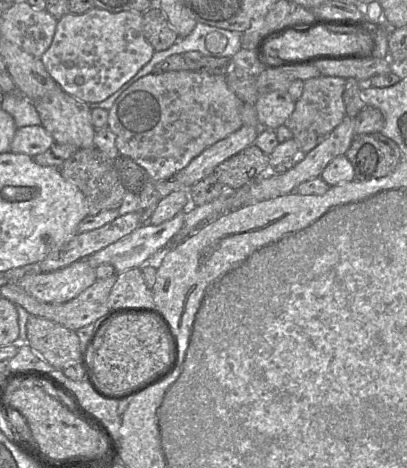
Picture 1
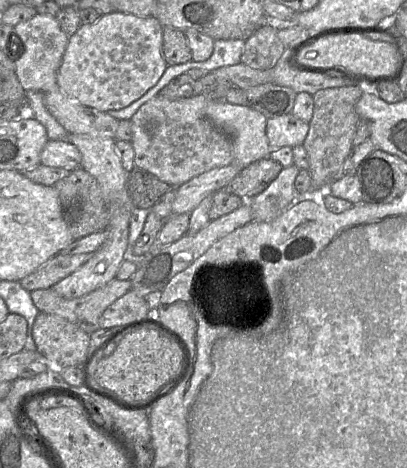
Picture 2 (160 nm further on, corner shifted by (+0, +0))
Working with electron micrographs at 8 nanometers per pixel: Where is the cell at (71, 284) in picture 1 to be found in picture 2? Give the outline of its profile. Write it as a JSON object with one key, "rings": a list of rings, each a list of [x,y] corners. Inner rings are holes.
{"rings":[[[69,134],[68,141],[75,145],[81,153],[81,168],[98,181],[110,215],[110,222],[106,230],[107,239],[104,244],[84,265],[52,287],[60,296],[75,299],[105,286],[116,278],[128,246],[130,219],[134,206],[127,190],[128,171],[125,170],[116,154],[114,139]]]}

